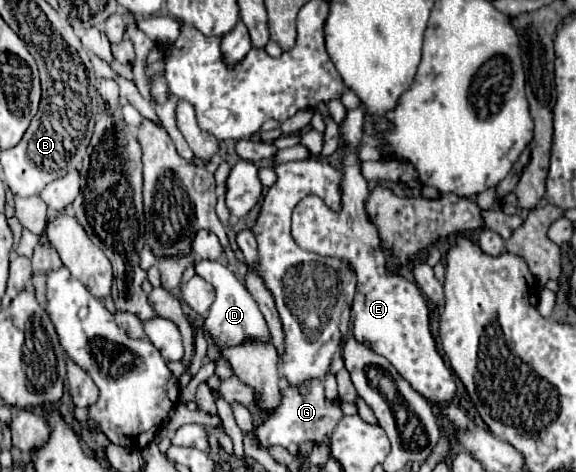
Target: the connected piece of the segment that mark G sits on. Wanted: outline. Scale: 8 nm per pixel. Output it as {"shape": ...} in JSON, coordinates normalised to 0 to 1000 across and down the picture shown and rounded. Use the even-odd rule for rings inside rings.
{"shape":[[[536,807],[536,824],[509,824],[509,816],[495,820],[488,828],[488,850],[467,883],[460,883],[446,900],[446,922],[453,939],[474,939],[491,943],[509,964],[516,960],[516,947],[533,926],[549,926],[549,939],[564,939],[573,945],[575,922],[582,909],[582,896],[595,883],[585,854],[564,850],[564,822],[557,807]]]}

